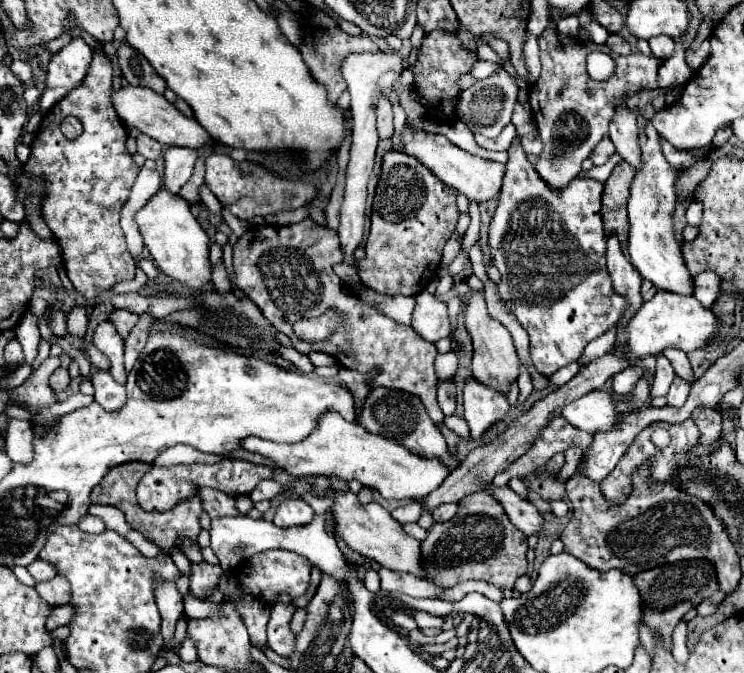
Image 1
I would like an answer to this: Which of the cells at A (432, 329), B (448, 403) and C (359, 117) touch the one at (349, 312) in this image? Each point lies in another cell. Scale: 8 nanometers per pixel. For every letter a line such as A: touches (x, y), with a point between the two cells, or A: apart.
A: touches (420, 336)
B: touches (437, 401)
C: touches (340, 247)

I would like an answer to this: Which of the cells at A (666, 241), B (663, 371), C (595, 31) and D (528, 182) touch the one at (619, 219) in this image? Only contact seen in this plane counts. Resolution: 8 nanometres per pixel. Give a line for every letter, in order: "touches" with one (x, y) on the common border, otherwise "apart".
A: touches (627, 213)
B: apart
C: apart
D: touches (600, 212)

